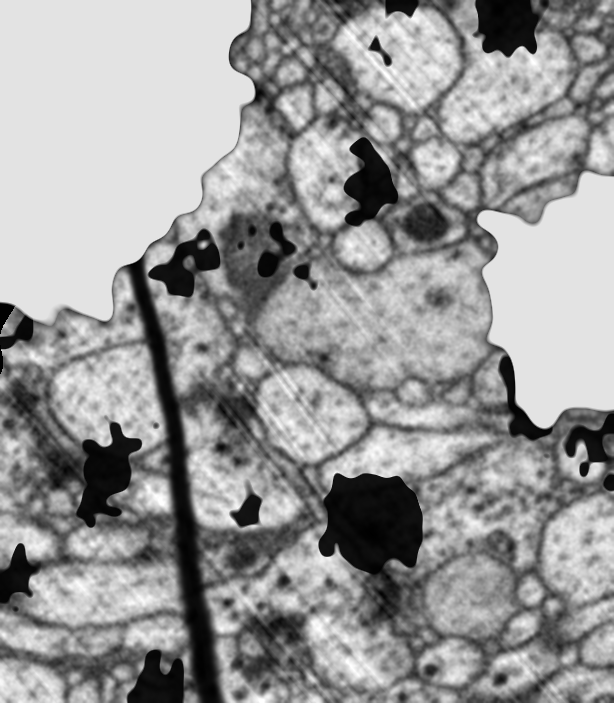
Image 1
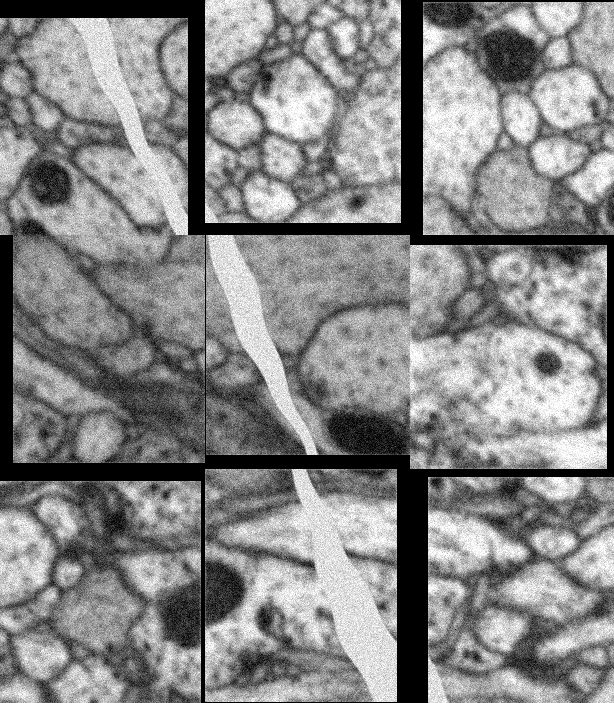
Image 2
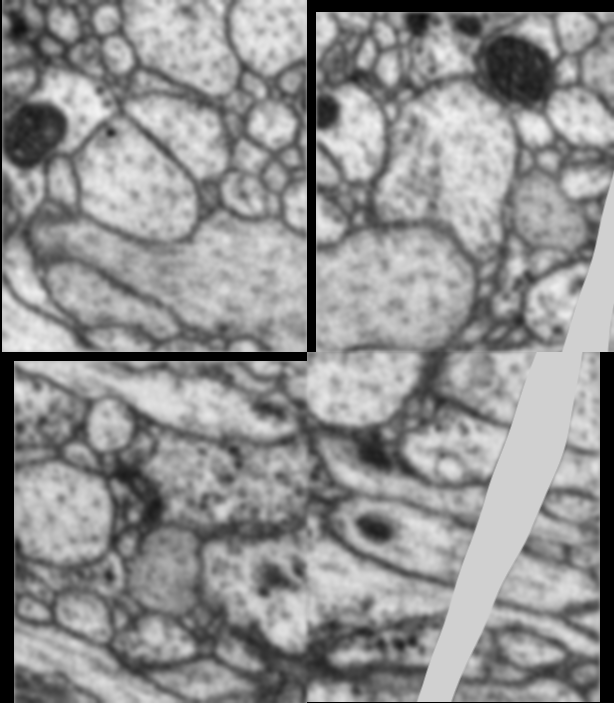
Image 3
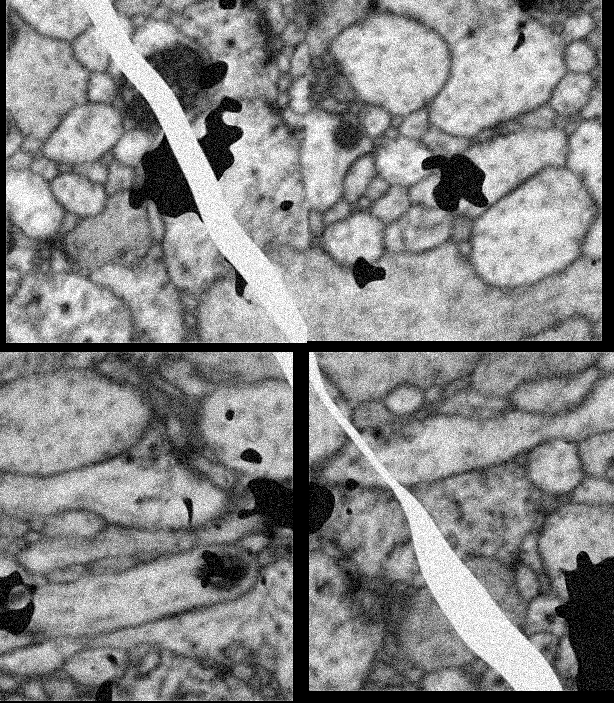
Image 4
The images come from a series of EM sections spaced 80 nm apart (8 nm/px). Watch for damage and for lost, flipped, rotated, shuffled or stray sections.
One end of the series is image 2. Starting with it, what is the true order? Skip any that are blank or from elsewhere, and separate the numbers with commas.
2, 3, 4, 1

